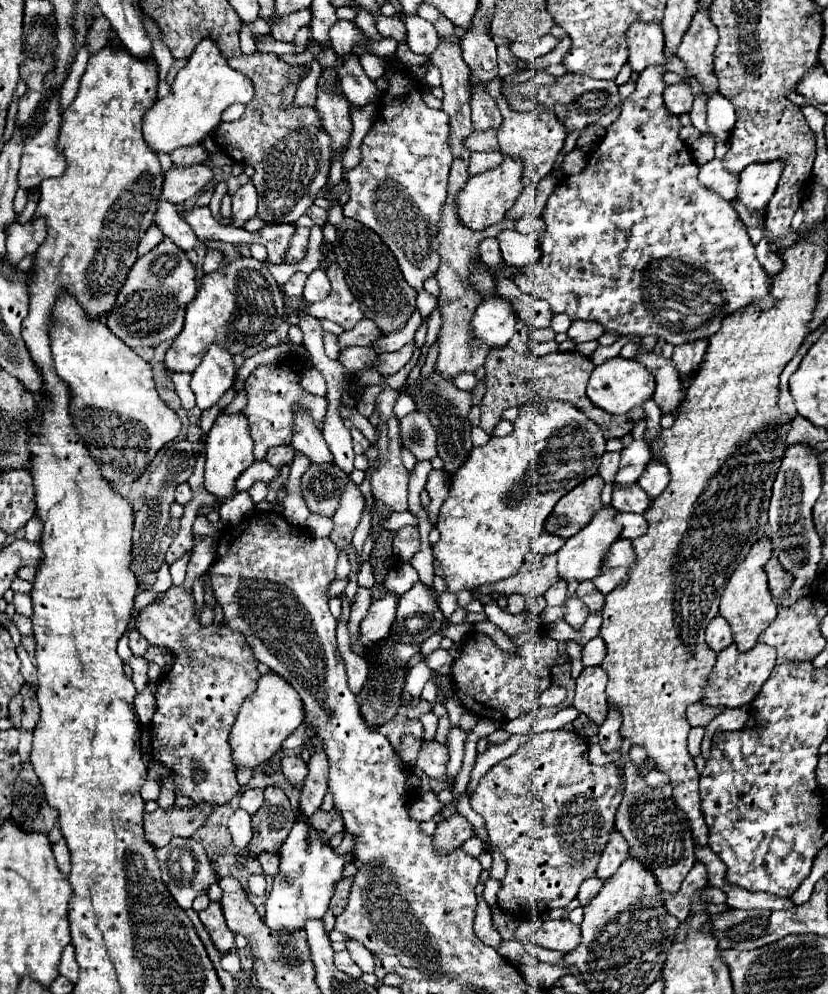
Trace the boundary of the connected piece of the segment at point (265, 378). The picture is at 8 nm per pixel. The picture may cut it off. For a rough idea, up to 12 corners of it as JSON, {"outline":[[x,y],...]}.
{"outline":[[305,360],[257,366],[245,382],[255,460],[291,444],[297,408],[323,428],[327,400],[299,384]]}

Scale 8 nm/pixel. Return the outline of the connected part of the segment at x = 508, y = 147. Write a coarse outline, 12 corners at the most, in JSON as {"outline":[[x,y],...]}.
{"outline":[[497,76],[488,92],[503,124],[499,150],[523,162],[523,178],[551,172],[567,138],[553,112],[513,112]]}

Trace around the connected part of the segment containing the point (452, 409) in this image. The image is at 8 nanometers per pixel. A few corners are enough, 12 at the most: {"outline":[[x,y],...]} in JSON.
{"outline":[[437,370],[399,390],[437,430],[453,474],[471,452],[471,392]]}

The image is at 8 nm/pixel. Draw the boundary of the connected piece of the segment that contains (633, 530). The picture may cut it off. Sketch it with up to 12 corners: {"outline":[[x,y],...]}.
{"outline":[[619,514],[621,538],[635,540],[647,532],[645,518]]}

